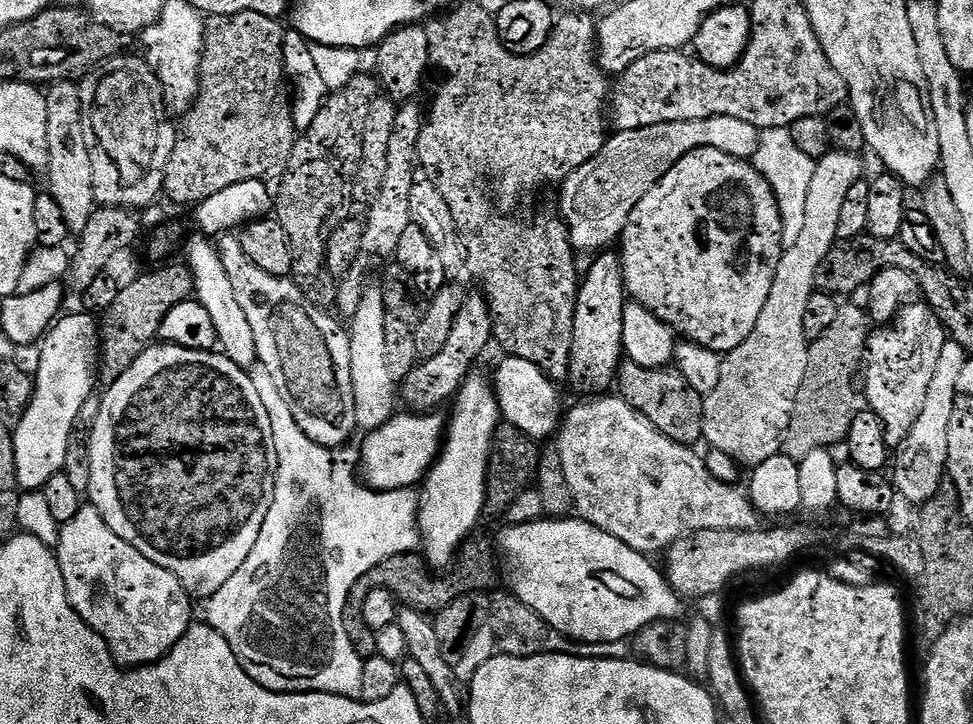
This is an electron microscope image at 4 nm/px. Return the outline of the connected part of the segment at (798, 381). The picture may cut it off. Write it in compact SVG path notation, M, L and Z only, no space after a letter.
M829 150L816 161L810 190L806 190L806 206L800 216L796 237L792 245L780 253L780 261L770 286L770 298L758 314L758 326L750 330L750 338L720 361L718 386L704 401L704 435L708 448L726 454L737 465L748 470L782 452L784 432L790 426L794 402L806 376L808 345L804 323L806 306L812 293L817 291L816 275L822 258L830 254L837 244L838 218L850 186L854 186L864 173L861 157L854 152Z

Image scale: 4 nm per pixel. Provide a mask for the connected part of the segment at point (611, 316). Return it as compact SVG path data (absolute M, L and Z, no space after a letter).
M616 250L601 251L596 258L589 266L588 273L583 273L580 288L576 292L574 338L566 377L567 383L572 383L578 391L592 392L588 394L604 394L611 389L608 388L611 384L613 387L624 356L624 267L620 261L620 253Z

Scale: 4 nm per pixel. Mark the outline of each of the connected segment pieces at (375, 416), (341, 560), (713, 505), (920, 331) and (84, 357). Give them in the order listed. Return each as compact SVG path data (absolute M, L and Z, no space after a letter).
M369 287L364 293L358 310L350 318L352 329L348 332L348 360L352 389L354 390L354 410L357 429L371 433L391 419L397 411L398 380L392 377L392 368L388 365L388 327L390 321L384 310L383 298L379 287Z
M256 366L251 369L252 388L258 390L258 398L262 402L265 412L272 417L272 441L276 447L276 458L274 467L276 469L276 485L270 502L270 510L266 514L266 522L262 522L262 530L258 534L258 542L254 542L254 550L250 550L250 558L242 562L242 567L235 572L234 578L229 578L226 586L218 590L210 597L207 597L208 616L206 623L212 627L234 650L234 654L240 659L240 665L246 670L248 677L255 684L261 684L271 692L325 692L335 696L359 697L362 690L362 666L365 657L354 650L350 638L344 629L346 613L344 607L349 607L352 587L362 574L374 570L386 558L394 558L394 554L403 552L416 552L421 547L420 539L420 498L415 487L394 489L389 492L376 491L365 486L358 479L358 452L352 446L341 446L335 451L330 448L323 448L321 444L315 444L313 440L300 429L294 422L294 416L288 405L288 401L278 383L277 377L268 368Z
M604 394L599 398L592 398L589 404L580 404L577 408L567 409L566 415L563 417L562 423L559 425L558 435L555 437L555 451L560 457L560 465L566 474L566 482L572 491L572 503L575 511L578 513L579 519L589 520L594 526L598 526L606 534L610 534L614 538L618 538L622 542L626 542L626 546L630 546L634 550L645 554L653 554L652 552L663 553L678 538L689 536L695 532L702 530L738 530L739 532L755 532L761 527L760 521L762 516L757 512L755 506L745 495L743 491L731 488L731 483L718 480L708 470L708 465L703 459L700 460L695 456L693 449L686 444L678 444L666 438L666 434L661 432L652 425L650 418L646 418L642 414L638 414L633 408L621 400L619 395Z
M923 302L905 304L891 324L877 327L869 335L866 363L862 368L862 396L882 422L889 449L899 448L910 434L922 402L926 402L930 378L934 378L938 358L942 358L942 346L949 339L942 321Z
M77 310L73 316L64 316L48 332L44 345L40 348L40 365L34 371L34 387L28 401L28 407L15 421L14 462L16 477L21 489L40 490L46 481L54 478L54 474L64 471L66 450L70 442L72 424L78 418L78 410L82 410L82 402L94 395L98 388L98 320L95 315Z

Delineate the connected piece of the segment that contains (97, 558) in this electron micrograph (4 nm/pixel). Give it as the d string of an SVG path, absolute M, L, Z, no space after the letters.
M82 506L70 522L62 525L60 540L54 545L56 561L60 563L64 585L68 591L68 600L72 608L82 619L95 630L106 642L112 659L121 666L138 668L145 664L157 664L168 651L188 632L194 623L192 616L193 597L178 582L170 570L150 562L134 546L130 546L98 514L98 510L91 506Z

